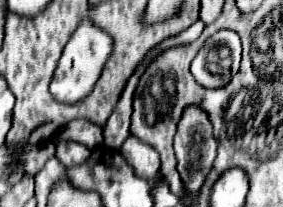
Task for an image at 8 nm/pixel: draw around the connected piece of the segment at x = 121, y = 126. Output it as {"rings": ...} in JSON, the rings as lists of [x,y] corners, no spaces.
{"rings":[[[142,66],[136,68],[136,72],[128,78],[120,98],[118,106],[114,108],[114,114],[106,120],[106,126],[102,126],[103,145],[108,150],[119,152],[124,140],[130,136],[130,114],[132,114],[132,94],[138,84],[138,76],[142,74]]]}

